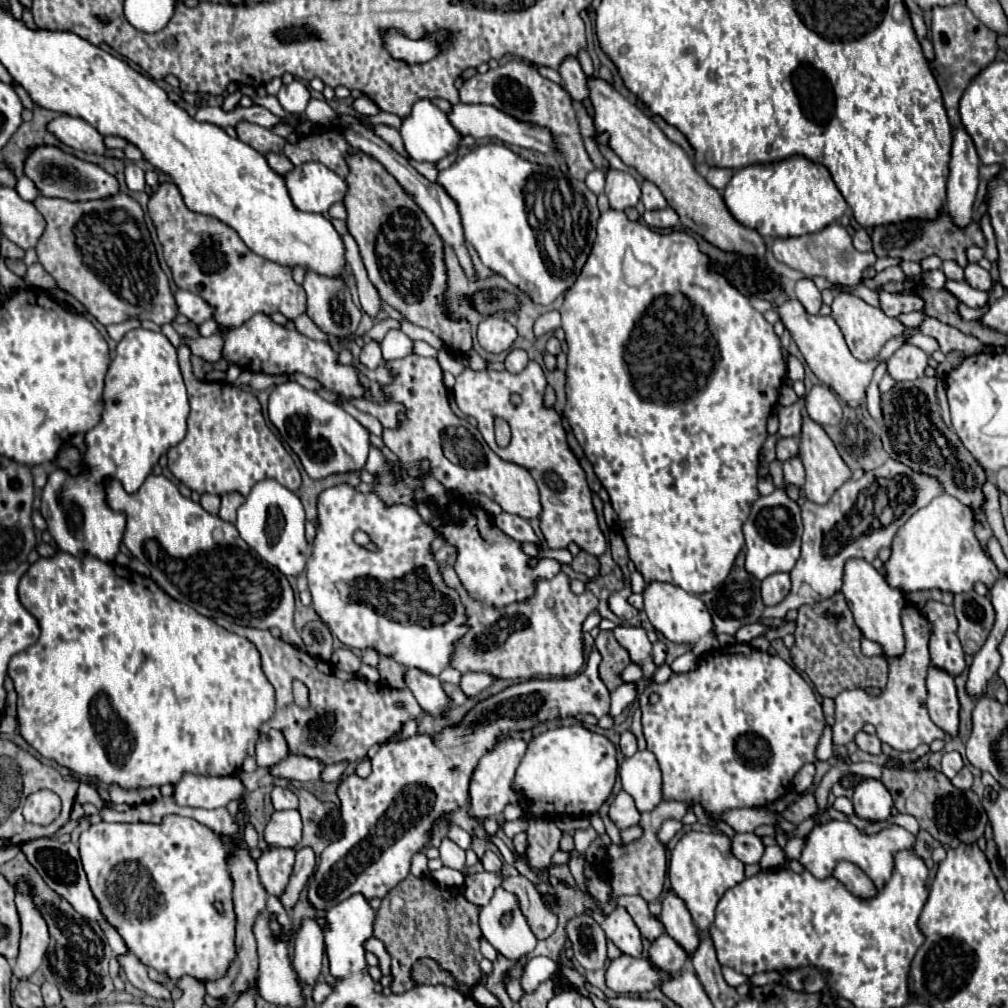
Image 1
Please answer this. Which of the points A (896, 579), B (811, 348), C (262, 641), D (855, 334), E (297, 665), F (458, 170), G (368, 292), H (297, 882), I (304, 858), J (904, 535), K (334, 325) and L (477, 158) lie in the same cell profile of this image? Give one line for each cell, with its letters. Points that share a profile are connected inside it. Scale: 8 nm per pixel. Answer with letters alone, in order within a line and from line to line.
A J
B
C E
D
F L
G
H I
K

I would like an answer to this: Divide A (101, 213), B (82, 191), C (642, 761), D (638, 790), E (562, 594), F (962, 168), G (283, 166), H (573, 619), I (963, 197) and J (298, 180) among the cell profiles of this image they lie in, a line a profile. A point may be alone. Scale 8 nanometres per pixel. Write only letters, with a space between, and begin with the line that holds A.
A
B
C D
E H
F I
G
J

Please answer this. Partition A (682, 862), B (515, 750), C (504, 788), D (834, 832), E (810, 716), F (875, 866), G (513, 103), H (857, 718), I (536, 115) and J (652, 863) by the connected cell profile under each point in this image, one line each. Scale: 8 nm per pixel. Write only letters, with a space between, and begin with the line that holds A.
A
B C
D F
E
G I
H
J

